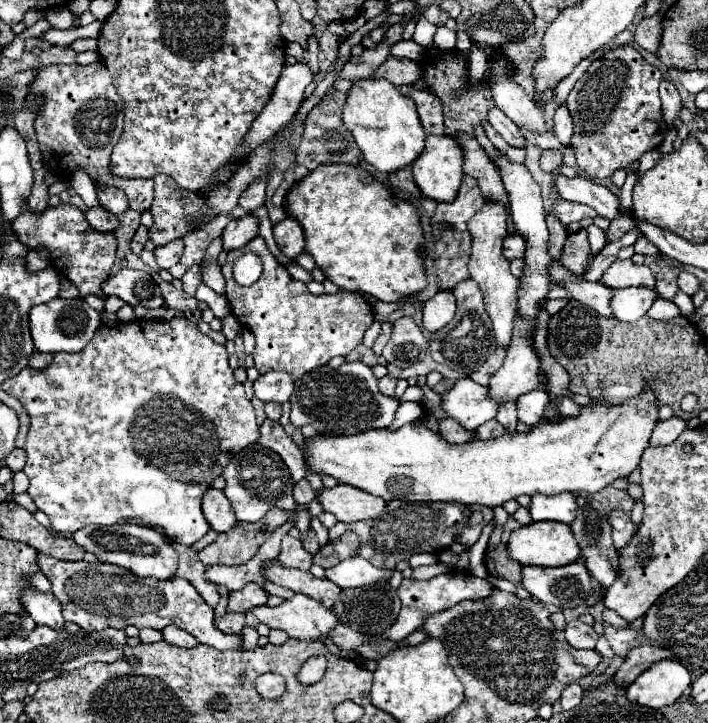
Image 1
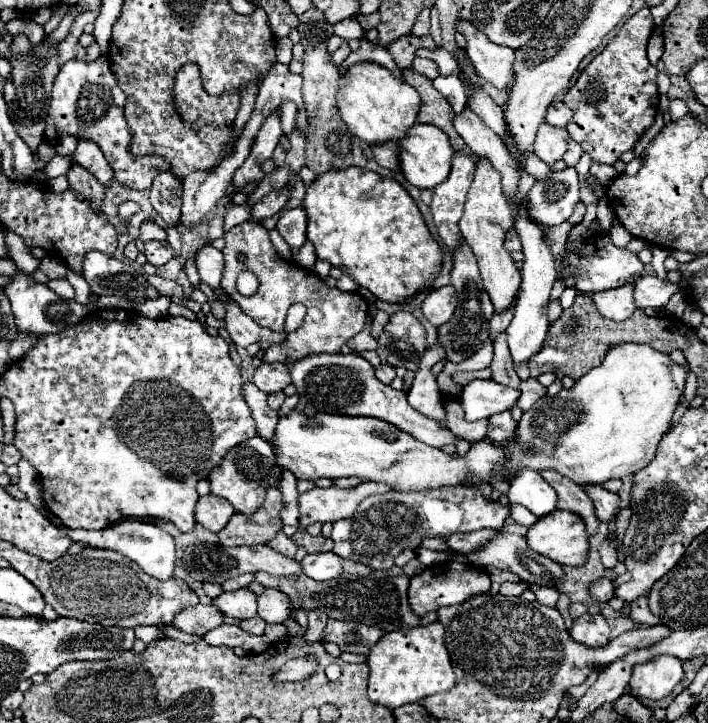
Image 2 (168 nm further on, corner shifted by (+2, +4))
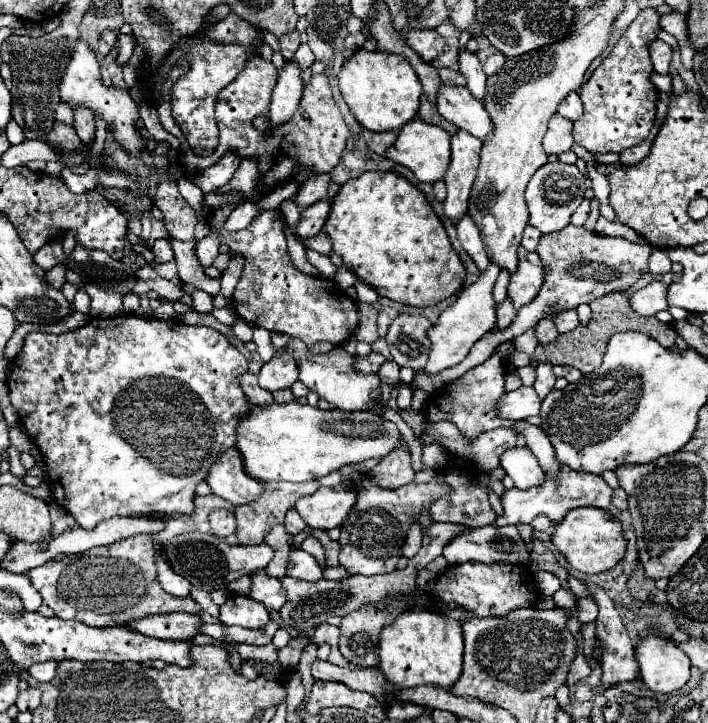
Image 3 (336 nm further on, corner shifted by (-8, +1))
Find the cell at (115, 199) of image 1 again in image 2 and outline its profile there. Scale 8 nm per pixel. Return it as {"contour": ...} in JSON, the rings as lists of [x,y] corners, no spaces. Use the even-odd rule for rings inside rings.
{"contour":[[[77,141],[77,149],[75,149],[73,157],[79,161],[79,165],[83,165],[87,171],[91,171],[99,179],[99,183],[103,183],[105,187],[109,185],[113,171],[95,141]]]}

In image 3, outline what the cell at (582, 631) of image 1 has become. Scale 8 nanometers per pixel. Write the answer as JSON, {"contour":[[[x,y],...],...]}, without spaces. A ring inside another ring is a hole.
{"contour":[[[587,582],[589,584],[589,590],[593,592],[595,596],[595,602],[599,606],[599,616],[595,620],[595,638],[597,638],[597,644],[601,646],[601,669],[602,669],[602,689],[607,690],[614,684],[622,681],[631,681],[633,678],[639,676],[639,666],[637,666],[637,658],[635,658],[635,648],[627,636],[627,630],[625,630],[625,624],[613,604],[613,600],[607,596],[605,590],[597,588],[595,584]]]}

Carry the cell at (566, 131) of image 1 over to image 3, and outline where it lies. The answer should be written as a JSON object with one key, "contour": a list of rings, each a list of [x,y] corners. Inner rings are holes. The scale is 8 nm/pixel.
{"contour":[[[571,92],[571,96],[567,96],[567,98],[559,104],[557,112],[559,112],[563,118],[571,120],[571,122],[579,120],[581,114],[583,114],[583,104],[581,104],[581,100],[579,100],[579,94],[577,94],[577,92]]]}

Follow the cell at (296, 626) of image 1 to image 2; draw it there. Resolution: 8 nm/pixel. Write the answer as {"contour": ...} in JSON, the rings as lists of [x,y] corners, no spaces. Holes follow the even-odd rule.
{"contour":[[[267,587],[261,595],[257,595],[257,611],[267,623],[283,623],[289,619],[291,601],[285,593]]]}

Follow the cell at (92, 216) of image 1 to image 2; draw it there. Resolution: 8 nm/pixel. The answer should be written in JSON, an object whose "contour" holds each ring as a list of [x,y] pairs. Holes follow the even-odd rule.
{"contour":[[[73,161],[71,169],[67,171],[67,179],[69,179],[69,187],[73,191],[77,191],[85,199],[89,199],[95,209],[101,207],[101,201],[105,197],[105,187],[85,167],[79,167],[77,161]]]}

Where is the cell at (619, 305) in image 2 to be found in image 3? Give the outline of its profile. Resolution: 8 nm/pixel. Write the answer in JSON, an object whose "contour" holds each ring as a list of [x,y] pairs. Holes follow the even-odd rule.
{"contour":[[[651,282],[645,288],[639,288],[629,296],[633,312],[639,316],[655,316],[659,310],[667,310],[667,302],[663,300],[663,292],[667,290],[667,284],[663,282]]]}

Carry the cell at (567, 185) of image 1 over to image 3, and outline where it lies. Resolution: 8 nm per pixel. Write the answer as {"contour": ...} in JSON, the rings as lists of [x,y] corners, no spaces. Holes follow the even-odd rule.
{"contour":[[[465,50],[465,52],[459,54],[459,70],[461,70],[461,74],[467,80],[469,92],[477,100],[485,102],[485,96],[487,96],[487,76],[485,76],[485,72],[483,72],[483,68],[481,68],[481,64],[479,64],[479,60],[477,60],[477,56],[473,52]]]}

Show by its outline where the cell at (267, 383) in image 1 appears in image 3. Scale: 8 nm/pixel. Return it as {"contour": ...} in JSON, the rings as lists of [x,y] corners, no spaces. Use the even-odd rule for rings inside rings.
{"contour":[[[283,352],[265,362],[259,372],[259,386],[269,392],[291,388],[293,382],[297,382],[297,364]]]}

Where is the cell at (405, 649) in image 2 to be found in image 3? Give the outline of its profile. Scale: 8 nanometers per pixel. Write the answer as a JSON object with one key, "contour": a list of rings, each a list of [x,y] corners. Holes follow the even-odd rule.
{"contour":[[[429,610],[407,612],[391,626],[385,626],[379,640],[379,670],[395,690],[433,684],[437,688],[453,686],[463,668],[463,630],[461,622]]]}

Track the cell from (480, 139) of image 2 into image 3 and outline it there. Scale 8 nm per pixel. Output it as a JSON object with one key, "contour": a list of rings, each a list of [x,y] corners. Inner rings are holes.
{"contour":[[[443,86],[437,96],[437,110],[439,114],[453,122],[457,128],[477,136],[479,140],[487,140],[493,134],[493,122],[479,100],[467,92],[467,88],[453,88]]]}

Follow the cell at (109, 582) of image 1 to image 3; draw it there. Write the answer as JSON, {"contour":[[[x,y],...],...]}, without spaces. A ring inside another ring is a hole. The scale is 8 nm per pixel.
{"contour":[[[137,534],[119,542],[113,542],[109,546],[97,546],[83,554],[69,554],[63,560],[49,560],[47,564],[29,570],[29,578],[33,586],[43,596],[43,602],[55,610],[57,618],[63,620],[79,620],[87,626],[123,626],[135,620],[141,620],[145,616],[155,614],[171,614],[171,612],[199,612],[201,606],[191,598],[179,598],[169,592],[165,592],[159,582],[155,580],[155,544],[151,542],[149,534]]]}

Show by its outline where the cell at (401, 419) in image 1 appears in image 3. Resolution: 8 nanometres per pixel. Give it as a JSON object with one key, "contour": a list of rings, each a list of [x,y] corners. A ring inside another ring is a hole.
{"contour":[[[489,264],[487,272],[483,276],[479,276],[479,280],[463,290],[459,290],[455,302],[445,308],[437,320],[437,324],[429,330],[429,338],[431,338],[431,352],[429,352],[429,360],[427,366],[423,368],[423,374],[427,376],[435,376],[439,372],[443,372],[445,368],[451,368],[455,364],[459,364],[471,350],[471,346],[487,332],[491,332],[495,328],[497,316],[495,316],[495,308],[493,308],[493,284],[495,278],[499,276],[499,268],[495,264]]]}

